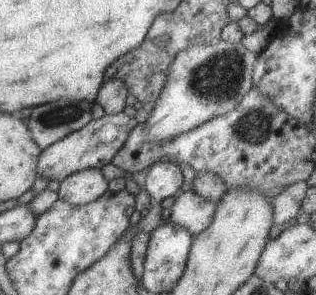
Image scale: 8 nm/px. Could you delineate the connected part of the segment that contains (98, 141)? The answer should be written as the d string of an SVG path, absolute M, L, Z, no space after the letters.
M124 112L116 114L105 114L99 119L92 119L86 123L81 129L71 132L68 136L52 143L48 148L43 149L39 154L38 174L47 181L55 179L60 182L64 177L76 171L81 171L87 168L97 168L98 170L103 165L110 163L113 154L125 143L129 132L137 125L135 118L128 117Z

